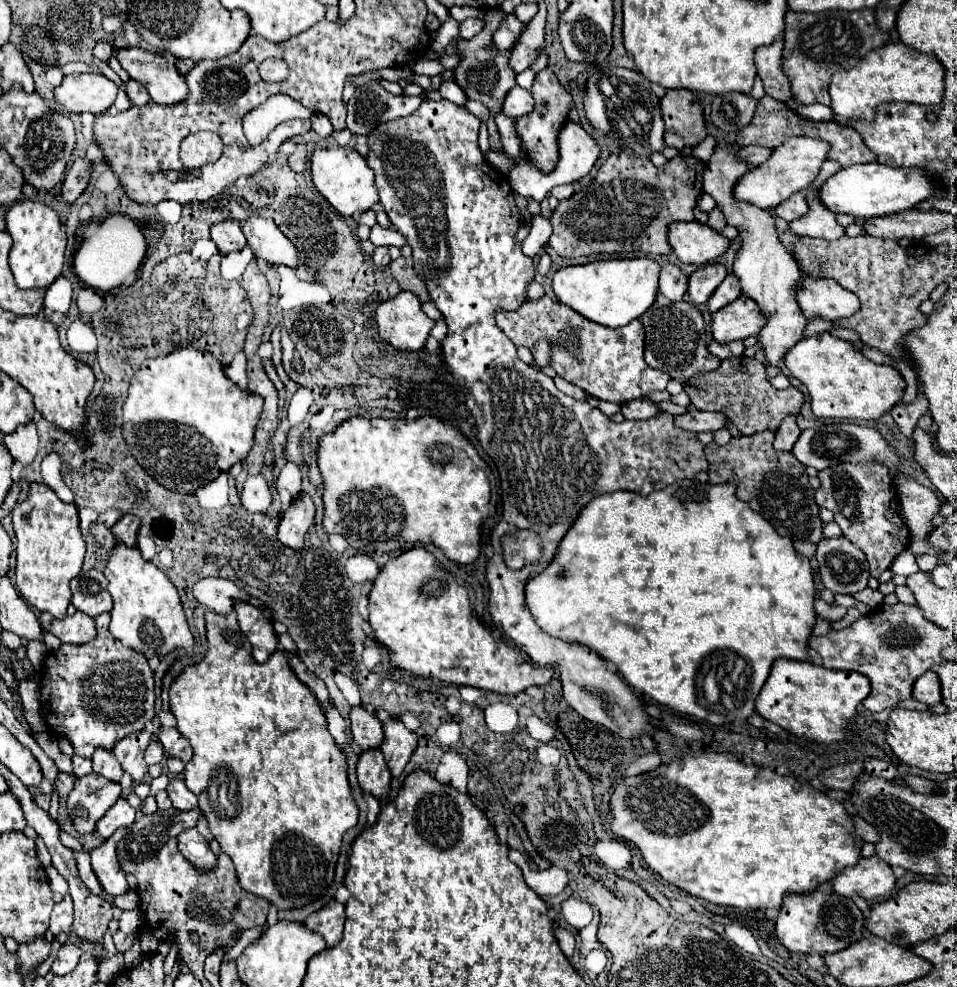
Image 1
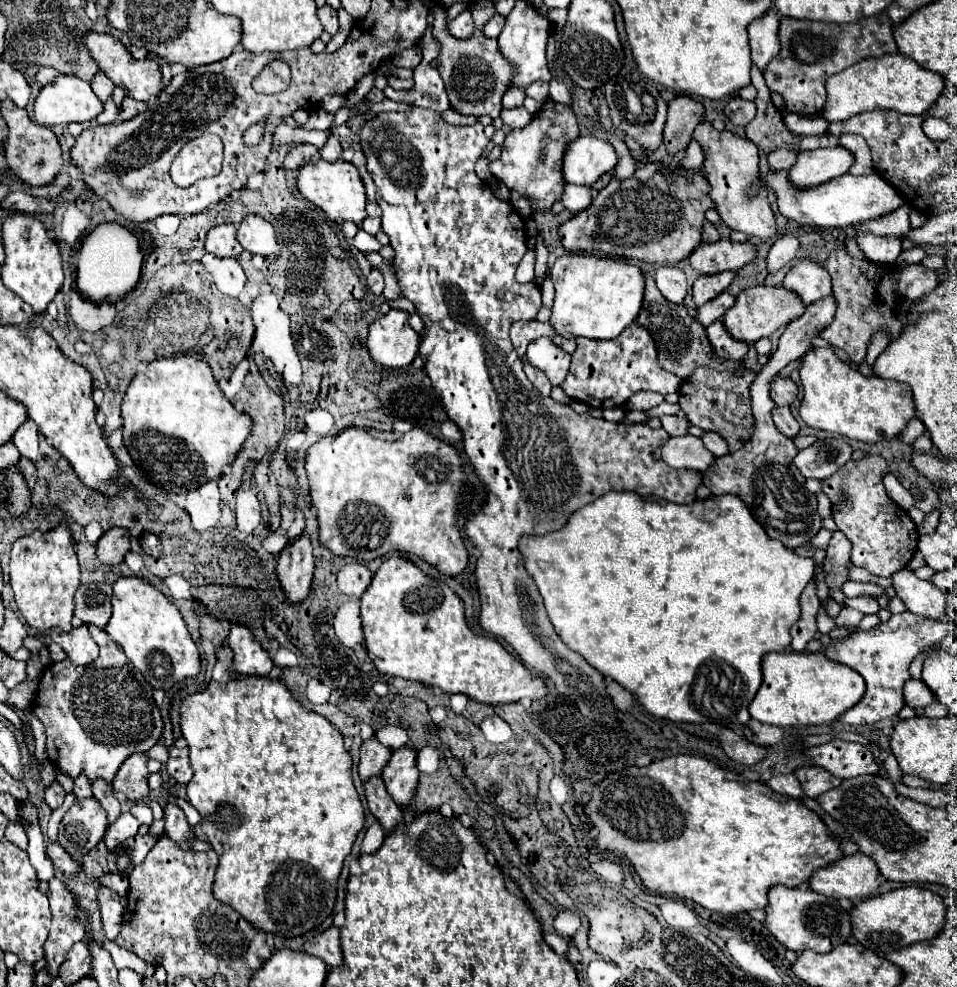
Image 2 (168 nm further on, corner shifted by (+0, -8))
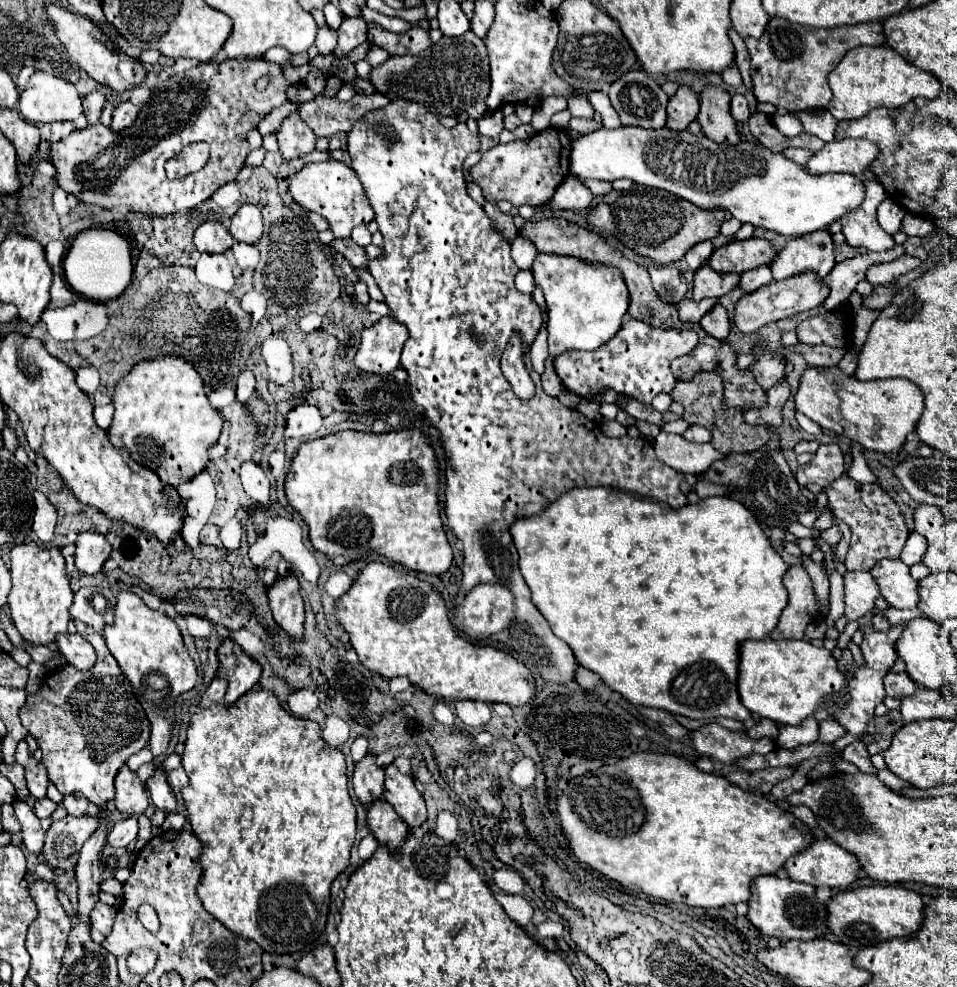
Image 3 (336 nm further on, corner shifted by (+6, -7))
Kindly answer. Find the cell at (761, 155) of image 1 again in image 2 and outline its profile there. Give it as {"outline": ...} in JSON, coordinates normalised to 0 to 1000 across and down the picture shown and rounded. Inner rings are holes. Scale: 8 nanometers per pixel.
{"outline":[[[814,151],[804,155],[804,169],[806,171],[824,171],[833,163],[833,153]]]}

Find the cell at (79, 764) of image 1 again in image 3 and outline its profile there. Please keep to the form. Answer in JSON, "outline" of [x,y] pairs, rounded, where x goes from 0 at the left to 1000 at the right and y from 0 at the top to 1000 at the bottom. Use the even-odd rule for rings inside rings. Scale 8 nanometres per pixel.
{"outline":[[[70,804],[66,809],[66,817],[70,819],[70,825],[74,827],[99,827],[103,823],[103,819],[99,815],[95,815],[93,811],[89,811],[89,806],[85,804]]]}

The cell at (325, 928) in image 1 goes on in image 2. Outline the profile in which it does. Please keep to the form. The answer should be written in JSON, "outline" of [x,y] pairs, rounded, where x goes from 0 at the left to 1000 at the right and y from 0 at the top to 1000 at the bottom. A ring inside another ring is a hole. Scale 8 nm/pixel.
{"outline":[[[346,939],[331,947],[325,955],[319,955],[317,961],[321,968],[333,970],[342,976],[342,980],[354,980],[358,976],[358,966],[356,966],[356,955],[354,955],[354,941]]]}

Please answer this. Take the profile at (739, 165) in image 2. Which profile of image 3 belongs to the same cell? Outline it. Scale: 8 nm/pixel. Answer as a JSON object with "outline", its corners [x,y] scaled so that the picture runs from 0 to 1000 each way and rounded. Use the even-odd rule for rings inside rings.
{"outline":[[[739,87],[732,95],[732,113],[728,124],[735,138],[749,146],[772,146],[774,138],[770,134],[768,122],[762,118],[764,97],[755,89]]]}

